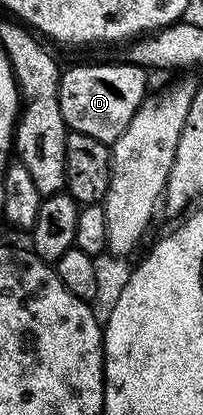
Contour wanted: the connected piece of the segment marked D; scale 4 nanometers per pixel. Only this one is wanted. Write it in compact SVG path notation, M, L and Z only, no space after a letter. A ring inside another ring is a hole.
M80 63L60 76L62 117L69 131L86 133L111 145L130 125L134 113L144 103L149 72L136 63Z

